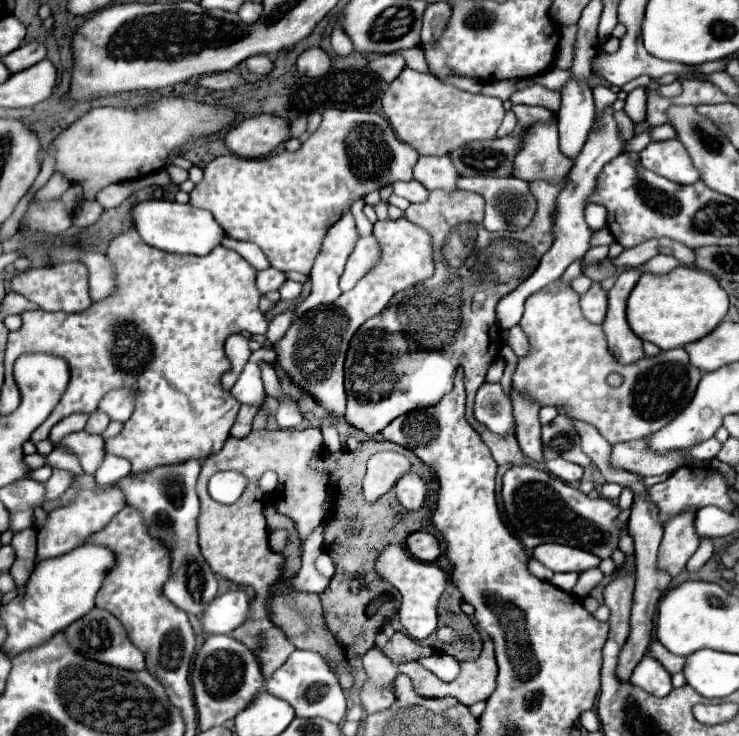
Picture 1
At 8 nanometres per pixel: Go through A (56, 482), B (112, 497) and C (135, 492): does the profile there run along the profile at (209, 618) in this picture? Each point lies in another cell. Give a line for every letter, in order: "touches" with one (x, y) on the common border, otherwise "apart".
A: apart
B: apart
C: touches (209, 602)

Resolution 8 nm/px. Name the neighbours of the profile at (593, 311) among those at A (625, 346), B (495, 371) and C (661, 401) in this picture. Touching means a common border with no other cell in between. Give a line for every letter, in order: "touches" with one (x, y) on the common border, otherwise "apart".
A: touches (607, 307)
B: apart
C: touches (583, 315)

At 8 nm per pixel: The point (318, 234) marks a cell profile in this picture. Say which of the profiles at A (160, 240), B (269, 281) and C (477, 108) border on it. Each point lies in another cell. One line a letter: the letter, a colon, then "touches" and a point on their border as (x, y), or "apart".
A: touches (211, 212)
B: touches (277, 269)
C: touches (398, 136)

